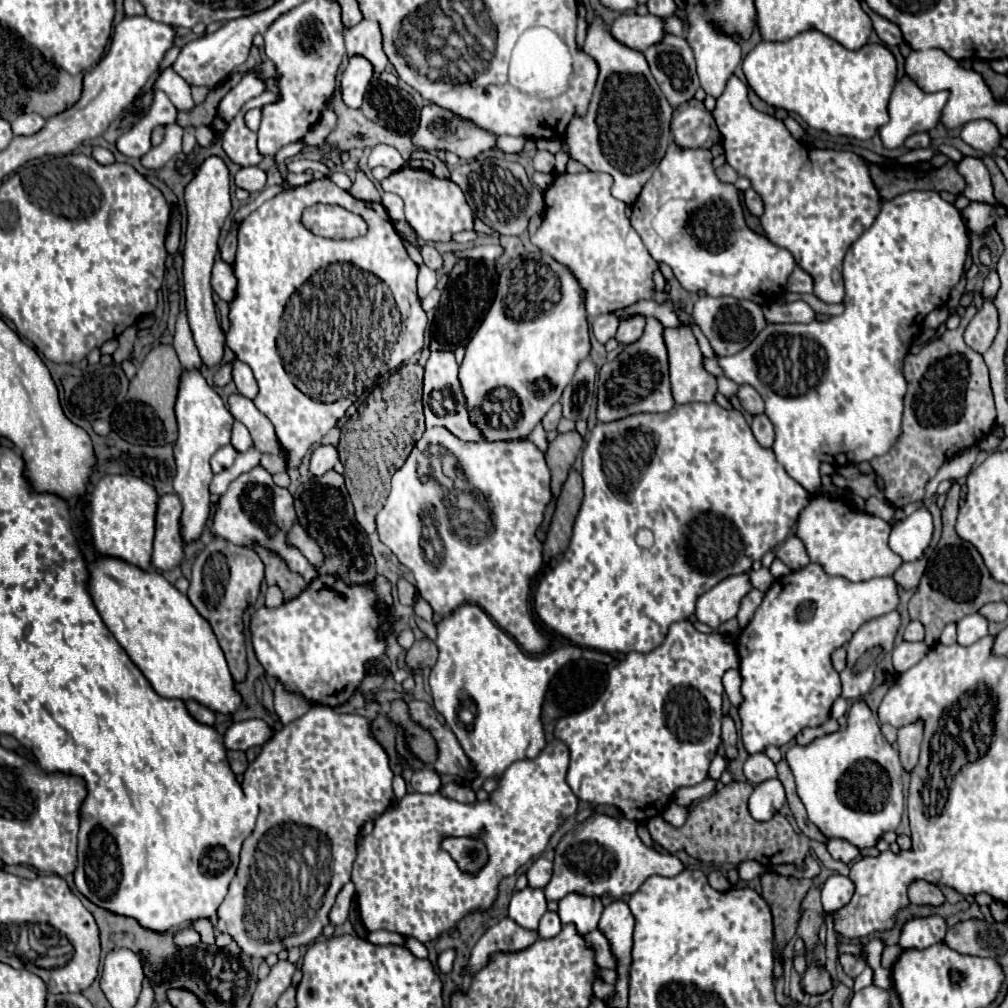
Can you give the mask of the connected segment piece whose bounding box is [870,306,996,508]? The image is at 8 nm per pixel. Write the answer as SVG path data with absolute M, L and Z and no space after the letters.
M968 306L956 330L946 330L940 338L926 344L918 356L908 354L904 360L904 378L908 382L908 392L904 396L902 430L900 430L900 436L896 438L896 444L884 456L878 456L870 462L874 472L884 480L886 500L896 508L902 508L910 502L920 500L924 496L924 486L928 484L930 478L936 476L938 468L954 454L976 446L982 438L990 434L990 430L996 424L996 406L994 406L994 396L992 396L984 358L972 348L968 348L962 340L962 332L974 314L976 314L976 306Z

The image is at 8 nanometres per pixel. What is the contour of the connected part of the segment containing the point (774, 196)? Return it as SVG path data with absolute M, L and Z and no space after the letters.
M738 76L728 78L724 92L716 98L716 108L712 116L722 136L726 162L738 172L738 176L750 180L752 188L764 202L764 214L760 216L760 224L768 240L780 248L786 248L794 256L796 264L812 276L814 294L822 302L828 304L842 302L844 300L844 282L842 282L844 254L858 240L858 236L874 224L882 204L882 198L872 182L866 160L846 150L806 148L788 132L782 120L752 108L748 100L748 88Z

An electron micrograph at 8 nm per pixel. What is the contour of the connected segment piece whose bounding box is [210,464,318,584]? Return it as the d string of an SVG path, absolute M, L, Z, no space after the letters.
M258 464L250 472L240 474L228 486L228 492L220 496L216 504L216 512L212 516L210 534L214 538L224 538L244 548L254 548L256 544L264 546L270 552L274 552L280 560L284 560L290 572L302 576L306 584L310 584L318 576L314 564L310 564L310 560L296 546L288 542L288 534L292 532L294 520L296 520L296 514L294 514L292 494L286 488L276 486L272 480L272 474Z

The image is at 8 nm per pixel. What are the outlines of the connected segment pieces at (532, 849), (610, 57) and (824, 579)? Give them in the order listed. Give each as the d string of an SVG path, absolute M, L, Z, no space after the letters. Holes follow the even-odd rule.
M552 740L550 744L546 744L546 748L538 754L538 758L534 760L520 760L520 762L514 762L502 776L500 776L500 786L496 792L490 794L490 800L486 802L476 802L474 806L470 804L460 804L456 800L448 800L448 798L442 798L438 792L436 794L406 794L396 806L392 812L384 812L376 824L374 824L374 830L372 834L364 836L362 838L362 848L356 856L356 862L354 862L354 870L352 870L352 880L356 884L356 894L358 894L358 910L360 910L360 916L362 916L362 922L366 926L366 930L390 930L390 932L398 932L398 934L404 934L404 936L414 936L416 940L420 942L428 942L428 940L434 940L438 934L442 934L444 930L448 930L450 926L454 926L456 922L460 922L466 914L474 912L474 910L480 910L480 908L488 908L494 898L496 898L496 888L498 888L498 882L504 878L504 876L510 876L514 874L520 866L524 866L532 856L538 856L542 854L542 850L546 848L550 836L556 832L556 828L576 812L578 808L578 798L574 796L574 792L570 790L570 786L566 784L566 772L568 772L568 764L570 764L570 752L568 752L568 746L562 742L562 740ZM446 836L476 836L476 838L482 838L488 846L488 854L490 854L490 862L482 868L482 872L478 876L470 876L470 874L464 874L458 870L456 862L450 858L448 852L440 850L440 840L446 838Z
M600 20L588 28L582 50L596 60L600 74L586 114L576 114L566 128L562 142L568 150L556 154L556 172L564 174L570 160L582 162L592 172L608 172L614 178L612 196L632 206L672 142L672 106L652 78L644 54L616 42Z
M808 564L808 566L802 568L802 570L796 570L796 572L788 574L788 576L784 576L784 578L778 578L778 580L770 586L770 590L766 592L766 596L764 596L760 608L756 610L754 618L750 620L750 624L742 630L742 634L740 634L740 638L738 638L738 644L736 644L736 650L738 650L738 654L740 654L742 696L744 696L744 702L742 702L742 708L738 710L738 716L740 716L740 720L742 720L742 744L744 744L746 752L748 752L748 754L762 752L762 750L764 750L766 746L770 746L770 744L772 744L772 746L784 746L784 744L788 744L802 728L822 724L822 722L828 718L828 710L830 710L832 702L840 696L840 676L838 676L838 672L832 668L830 654L832 654L836 648L844 646L844 644L852 638L852 634L854 634L862 624L866 624L868 620L872 620L872 618L876 618L876 616L884 616L884 614L892 612L896 606L898 606L898 586L896 586L896 582L894 582L892 578L872 578L872 580L866 580L866 582L850 582L850 580L844 580L844 578L840 578L840 576L836 576L836 578L828 576L818 564Z

